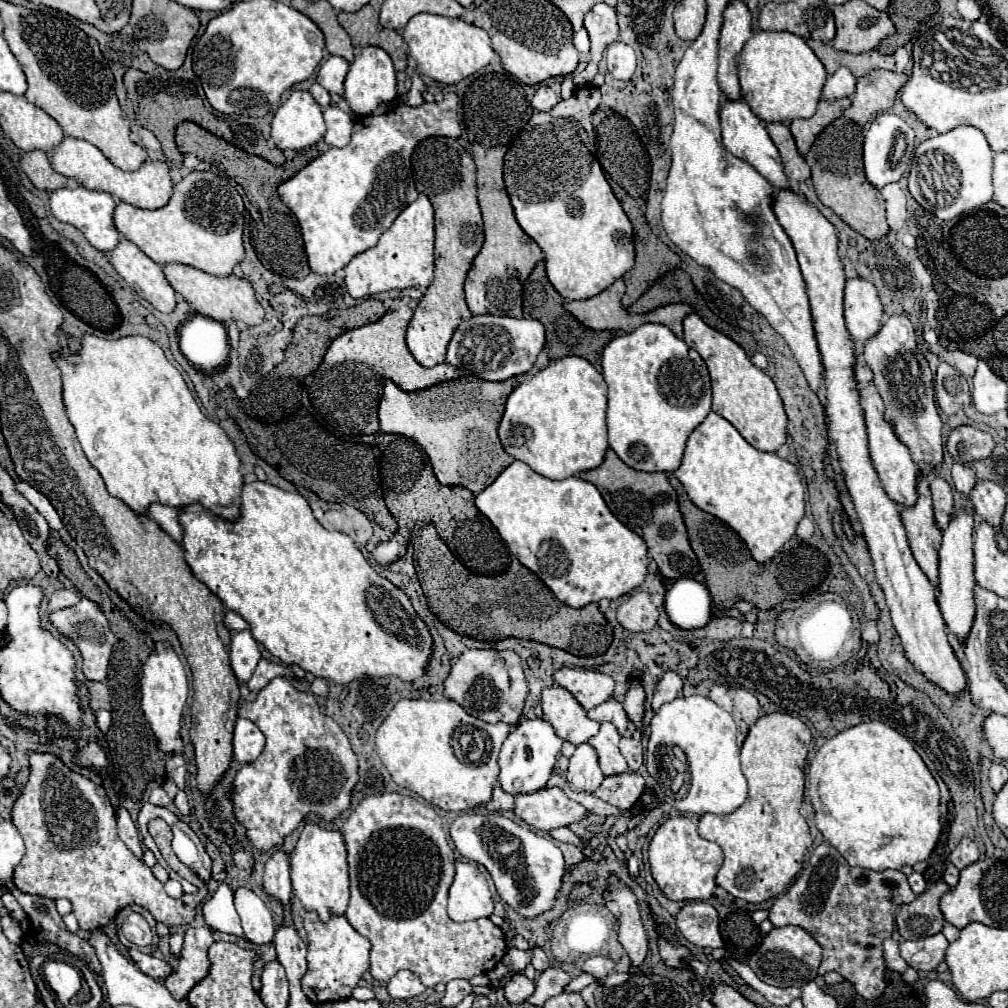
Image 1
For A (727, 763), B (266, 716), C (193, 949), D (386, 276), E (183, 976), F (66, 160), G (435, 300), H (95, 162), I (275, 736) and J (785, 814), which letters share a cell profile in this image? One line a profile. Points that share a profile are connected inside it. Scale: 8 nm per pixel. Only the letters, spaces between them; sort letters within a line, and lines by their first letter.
A
B I
C E
D
F H
G
J

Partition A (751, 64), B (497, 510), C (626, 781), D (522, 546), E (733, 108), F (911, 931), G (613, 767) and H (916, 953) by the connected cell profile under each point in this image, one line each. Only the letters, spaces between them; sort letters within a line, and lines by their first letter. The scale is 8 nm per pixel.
A
B D
C
E
F
G
H

